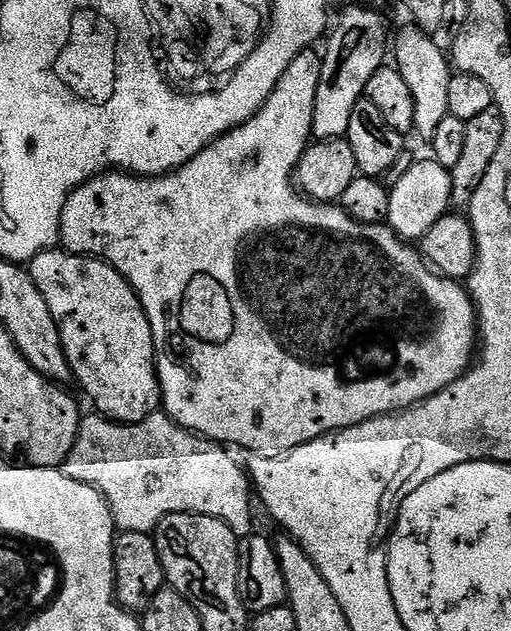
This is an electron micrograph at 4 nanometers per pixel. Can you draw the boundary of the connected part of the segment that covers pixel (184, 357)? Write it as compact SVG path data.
M313 50L300 52L295 58L295 62L291 62L291 66L287 66L283 78L279 78L275 90L271 90L265 105L246 124L240 124L239 127L232 128L230 132L214 140L202 152L195 154L195 158L188 160L182 168L176 168L175 171L168 172L165 176L134 176L120 170L103 172L101 175L96 176L94 180L88 180L86 184L80 184L70 194L63 206L63 214L61 215L61 244L64 251L74 252L76 256L96 256L97 259L103 260L112 266L135 290L135 294L147 314L147 322L151 322L153 349L157 352L157 377L161 383L161 402L164 415L172 418L180 428L185 428L188 432L203 436L207 440L216 440L222 446L232 446L234 449L246 448L246 453L258 456L283 456L285 453L295 450L315 438L328 436L330 432L337 432L340 428L350 428L356 424L363 423L365 420L373 420L377 416L388 416L392 413L412 408L413 405L419 404L422 400L431 398L435 393L441 392L447 386L451 386L451 382L455 382L464 372L469 371L474 363L475 353L479 348L477 307L473 305L473 297L470 296L469 289L464 283L449 280L446 276L442 276L440 272L430 267L420 251L410 241L402 240L401 237L395 235L388 223L364 224L356 220L350 212L345 211L344 208L336 203L311 200L299 191L295 183L295 173L297 171L297 163L301 160L306 148L309 147L313 136L315 90L319 90L319 74L321 73L321 56L315 53L316 51Z

